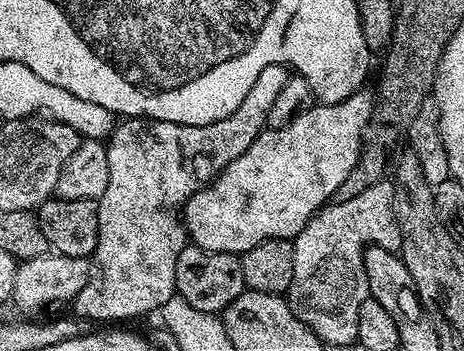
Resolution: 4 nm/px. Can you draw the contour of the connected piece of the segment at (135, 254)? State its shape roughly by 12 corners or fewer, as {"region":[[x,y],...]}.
{"region":[[285,66],[212,124],[126,118],[73,313],[175,297],[180,211],[267,129]]}

